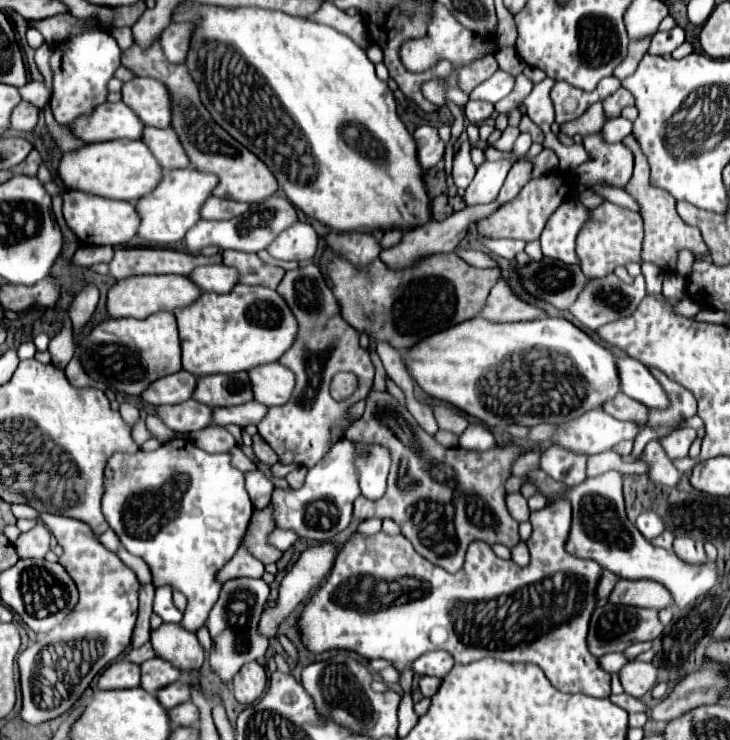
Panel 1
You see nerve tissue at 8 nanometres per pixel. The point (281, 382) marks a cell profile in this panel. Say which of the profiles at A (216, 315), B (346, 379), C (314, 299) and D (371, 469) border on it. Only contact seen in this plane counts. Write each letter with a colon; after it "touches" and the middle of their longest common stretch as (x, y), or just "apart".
A: touches (262, 364)
B: apart
C: touches (294, 384)
D: apart

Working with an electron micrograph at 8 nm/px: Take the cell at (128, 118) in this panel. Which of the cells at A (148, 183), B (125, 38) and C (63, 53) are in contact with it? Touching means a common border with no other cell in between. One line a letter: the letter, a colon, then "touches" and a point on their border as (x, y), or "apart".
A: touches (112, 140)
B: apart
C: touches (88, 114)

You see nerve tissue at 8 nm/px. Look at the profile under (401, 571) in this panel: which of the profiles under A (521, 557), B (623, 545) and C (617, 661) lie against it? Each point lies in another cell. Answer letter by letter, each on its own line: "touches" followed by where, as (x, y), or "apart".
A: touches (519, 565)
B: touches (567, 539)
C: touches (601, 667)

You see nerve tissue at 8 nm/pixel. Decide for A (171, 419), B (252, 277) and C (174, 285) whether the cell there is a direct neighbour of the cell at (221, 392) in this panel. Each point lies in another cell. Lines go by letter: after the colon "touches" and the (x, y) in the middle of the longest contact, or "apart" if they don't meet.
A: touches (201, 402)
B: apart
C: apart

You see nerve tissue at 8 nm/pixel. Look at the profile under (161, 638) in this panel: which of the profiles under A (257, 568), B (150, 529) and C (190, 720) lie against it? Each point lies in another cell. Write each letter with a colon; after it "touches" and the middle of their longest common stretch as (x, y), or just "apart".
A: apart
B: touches (187, 629)
C: apart

